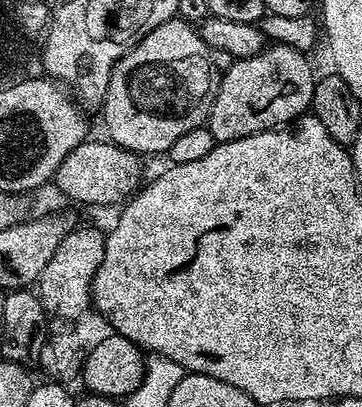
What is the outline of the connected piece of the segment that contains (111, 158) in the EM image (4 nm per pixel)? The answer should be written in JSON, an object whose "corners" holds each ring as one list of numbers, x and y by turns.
{"corners":[[88,138,78,144,61,162,53,181,63,196,76,200,79,204,116,204,122,205,139,191,144,183,143,164,134,152,126,152,123,148,108,142,106,139]]}

